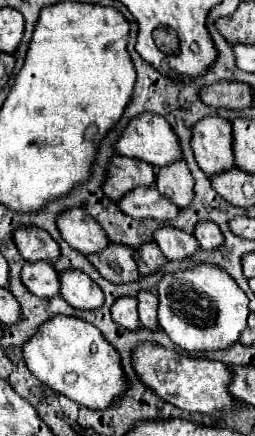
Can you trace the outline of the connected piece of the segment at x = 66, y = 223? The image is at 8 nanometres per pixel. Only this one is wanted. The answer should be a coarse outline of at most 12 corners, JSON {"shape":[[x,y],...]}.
{"shape":[[83,208],[57,216],[63,240],[81,254],[109,244],[103,228]]}

